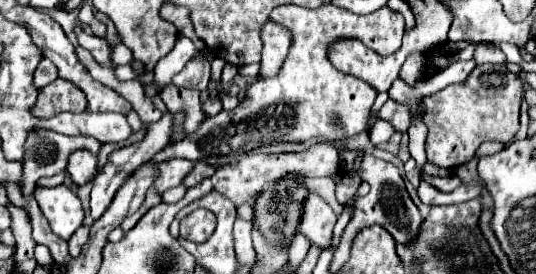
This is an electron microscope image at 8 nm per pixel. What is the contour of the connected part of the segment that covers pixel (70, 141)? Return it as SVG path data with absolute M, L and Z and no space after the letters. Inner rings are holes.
M37 129L33 131L27 141L25 141L25 155L23 155L23 175L21 175L21 193L27 201L33 199L33 185L39 177L49 177L49 175L57 175L61 171L65 171L67 167L67 159L73 151L79 151L79 149L87 149L91 153L99 153L101 149L101 143L93 137L87 137L87 135L61 135L61 133L53 133L53 131L47 131L47 129Z

